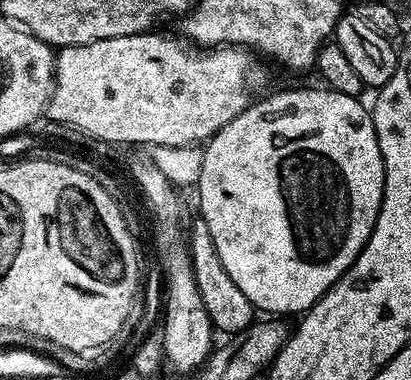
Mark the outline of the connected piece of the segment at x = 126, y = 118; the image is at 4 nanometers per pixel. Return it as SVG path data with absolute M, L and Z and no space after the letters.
M145 32L131 34L130 36L118 36L110 40L98 40L81 46L61 46L56 54L56 83L52 89L52 98L48 101L46 118L49 123L66 124L80 129L90 137L98 141L106 141L111 144L118 142L133 142L136 146L153 148L155 146L195 146L207 143L209 138L217 134L234 116L238 116L253 101L256 89L263 84L264 78L260 75L259 57L254 56L253 51L243 46L217 46L215 48L201 48L195 44L189 44L183 37L171 38L168 34L156 34L157 32Z

